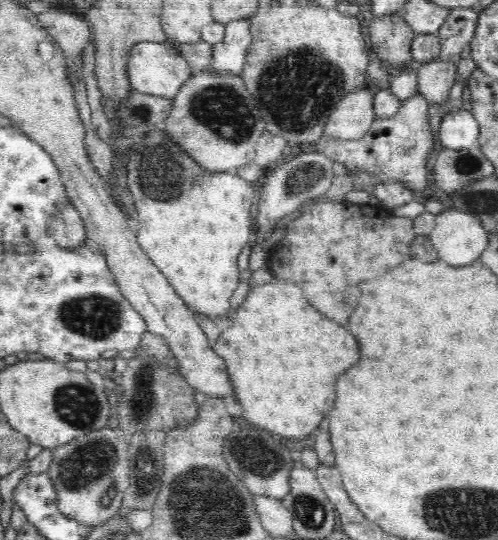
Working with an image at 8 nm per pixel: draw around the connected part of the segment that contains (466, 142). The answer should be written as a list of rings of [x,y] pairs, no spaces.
[[[458,109],[444,115],[439,127],[441,149],[472,149],[480,141],[481,130],[472,111]]]

